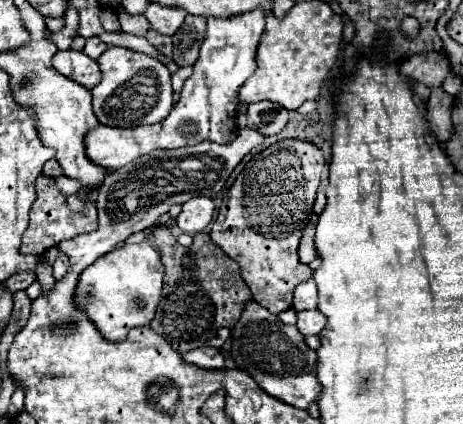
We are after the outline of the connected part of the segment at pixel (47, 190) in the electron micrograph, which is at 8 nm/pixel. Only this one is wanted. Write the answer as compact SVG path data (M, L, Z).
M40 176L34 182L34 190L36 190L36 200L30 208L30 224L24 232L24 242L20 244L20 254L32 254L32 256L42 256L50 246L56 246L62 240L74 238L78 234L84 232L92 232L98 226L98 218L96 218L96 204L94 200L86 200L86 208L82 212L72 212L66 208L66 196L58 192L56 184L52 178L48 176Z

